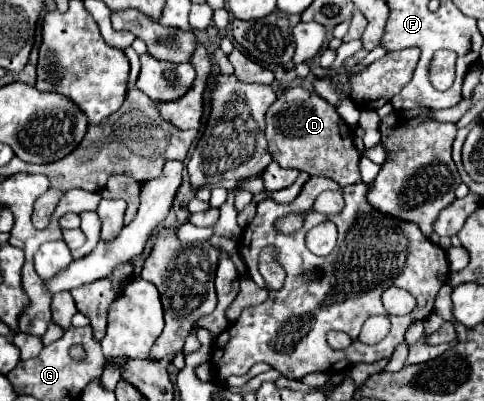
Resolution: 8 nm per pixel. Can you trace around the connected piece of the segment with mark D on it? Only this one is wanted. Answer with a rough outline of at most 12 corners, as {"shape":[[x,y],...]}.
{"shape":[[289,88],[265,114],[281,168],[359,182],[355,136],[323,98]]}

